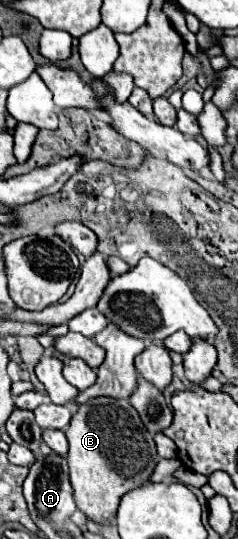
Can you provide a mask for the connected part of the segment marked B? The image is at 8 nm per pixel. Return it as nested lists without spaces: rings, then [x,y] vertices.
[[[90,399],[76,409],[64,433],[70,441],[68,467],[76,507],[96,523],[114,517],[120,497],[148,481],[160,459],[152,435],[128,399]]]

